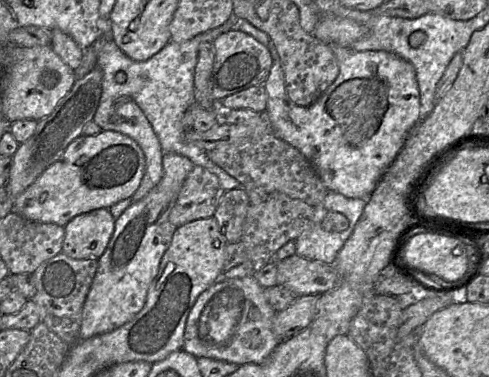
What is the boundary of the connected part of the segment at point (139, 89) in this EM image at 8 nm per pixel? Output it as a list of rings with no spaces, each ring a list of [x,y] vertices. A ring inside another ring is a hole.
[[[232,16],[222,26],[199,34],[191,40],[181,43],[170,41],[147,61],[135,61],[129,58],[112,39],[104,42],[97,56],[97,67],[103,73],[101,95],[105,95],[105,101],[114,105],[116,97],[131,97],[152,125],[159,139],[163,155],[167,153],[179,154],[189,158],[194,165],[207,168],[218,177],[220,185],[225,191],[238,189],[241,184],[212,162],[206,151],[186,142],[187,129],[183,127],[182,119],[185,112],[195,103],[194,75],[200,43],[214,43],[220,35],[229,32],[234,27],[236,27],[236,17]],[[118,72],[125,73],[126,81],[124,83],[115,81],[115,75]]]

